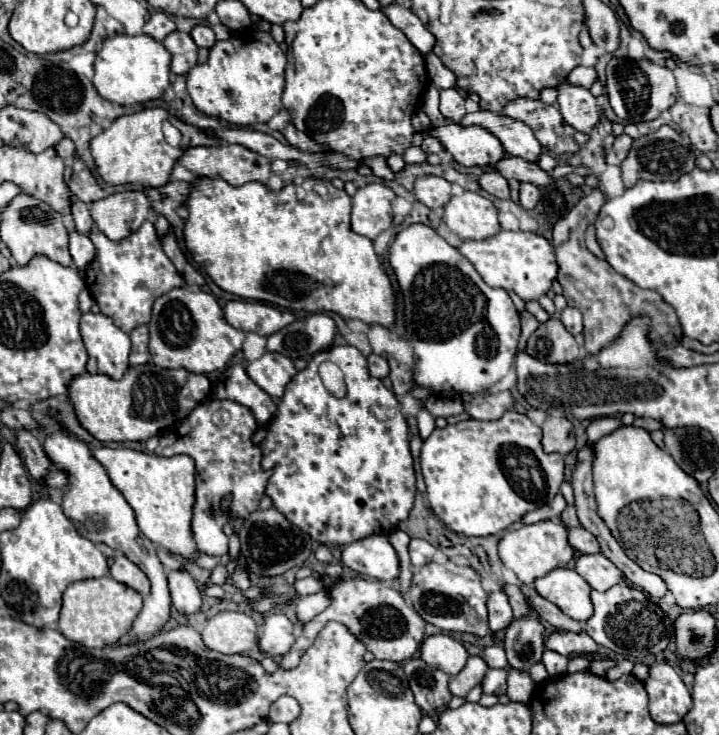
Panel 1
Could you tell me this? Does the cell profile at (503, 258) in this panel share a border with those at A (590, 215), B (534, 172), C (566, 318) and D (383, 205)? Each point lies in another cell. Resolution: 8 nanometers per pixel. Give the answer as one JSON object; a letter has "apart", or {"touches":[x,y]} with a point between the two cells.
{"A":{"touches":[556,258]},"B":"apart","C":"apart","D":"apart"}

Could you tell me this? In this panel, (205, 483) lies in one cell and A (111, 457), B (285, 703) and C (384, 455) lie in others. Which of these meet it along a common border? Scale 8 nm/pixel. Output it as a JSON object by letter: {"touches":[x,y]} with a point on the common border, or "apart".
{"A":{"touches":[194,498]},"B":"apart","C":{"touches":[264,469]}}

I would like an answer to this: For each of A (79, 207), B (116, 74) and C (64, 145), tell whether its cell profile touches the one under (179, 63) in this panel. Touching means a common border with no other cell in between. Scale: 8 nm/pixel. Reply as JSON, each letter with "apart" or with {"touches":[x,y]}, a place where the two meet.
{"A":"apart","B":{"touches":[169,53]},"C":"apart"}

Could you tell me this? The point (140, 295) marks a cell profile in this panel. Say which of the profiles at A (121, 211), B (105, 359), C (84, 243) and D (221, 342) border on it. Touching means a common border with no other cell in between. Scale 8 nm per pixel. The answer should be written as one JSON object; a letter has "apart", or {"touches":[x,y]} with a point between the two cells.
{"A":{"touches":[121,238]},"B":{"touches":[114,323]},"C":{"touches":[95,251]},"D":{"touches":[160,296]}}

